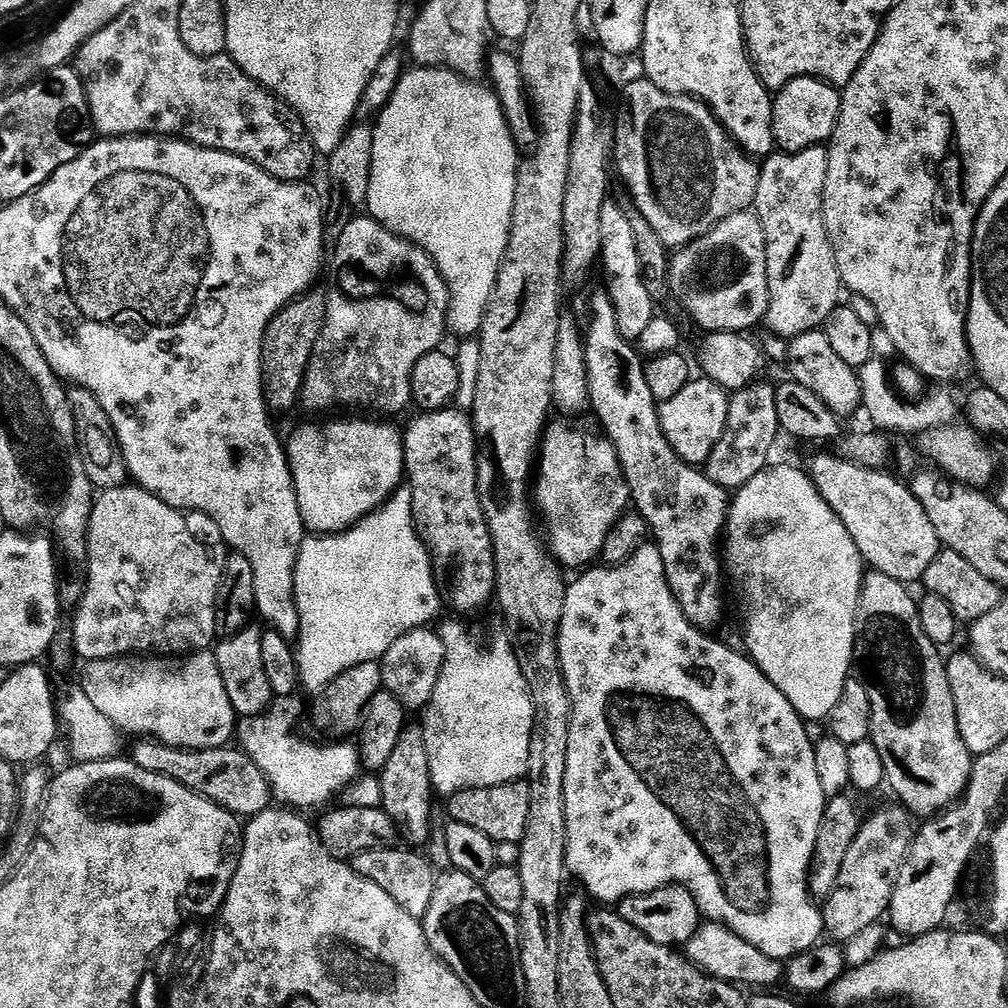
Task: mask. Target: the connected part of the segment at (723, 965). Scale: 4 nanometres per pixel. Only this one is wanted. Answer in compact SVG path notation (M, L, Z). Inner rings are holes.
M704 922L701 923L700 928L695 934L689 938L686 945L686 959L696 968L701 968L707 976L713 976L719 980L724 980L728 984L737 986L745 986L749 984L750 987L756 988L752 990L764 990L767 984L772 984L782 976L781 961L770 958L766 954L762 954L762 950L758 950L758 946L750 946L750 942L746 942L738 934L730 931L725 924L719 922Z

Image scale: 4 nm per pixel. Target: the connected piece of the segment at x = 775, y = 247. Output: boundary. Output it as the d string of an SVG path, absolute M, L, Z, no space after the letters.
M823 140L805 148L777 151L758 180L758 211L768 225L772 303L779 323L784 326L823 321L841 303L840 271L826 230L826 170L829 166L830 143Z

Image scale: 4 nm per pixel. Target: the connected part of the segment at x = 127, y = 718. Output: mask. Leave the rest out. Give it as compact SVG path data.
M211 659L93 668L85 676L84 692L101 721L155 732L170 744L194 750L223 748L233 735L234 717L226 706L226 694L222 694L222 682L218 682L218 670L214 670Z

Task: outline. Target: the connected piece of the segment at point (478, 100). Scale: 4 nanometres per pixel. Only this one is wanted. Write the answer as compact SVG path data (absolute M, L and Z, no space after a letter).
M427 70L405 71L398 78L393 96L385 106L373 134L373 154L370 161L370 175L367 178L367 193L365 206L362 209L367 223L378 226L382 231L389 232L391 236L399 236L400 239L424 253L440 271L440 277L446 282L446 286L452 291L452 317L448 327L449 341L456 342L461 338L480 338L484 335L486 318L490 314L490 306L494 302L494 294L498 294L498 286L502 282L502 274L506 274L506 266L510 266L510 258L516 248L516 218L520 212L522 199L521 181L516 174L516 168L508 157L501 133L498 131L496 117L493 108L486 98L482 98L480 89L475 83L459 80L456 74L433 74Z

